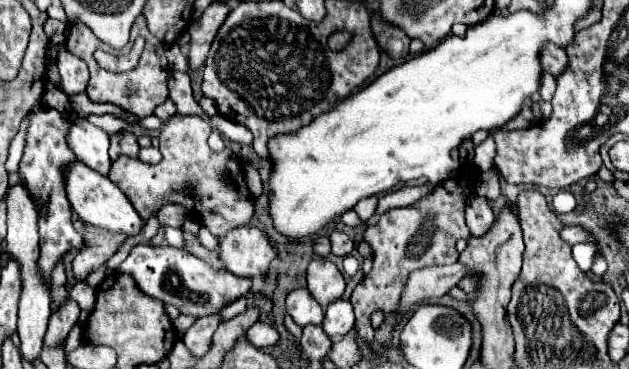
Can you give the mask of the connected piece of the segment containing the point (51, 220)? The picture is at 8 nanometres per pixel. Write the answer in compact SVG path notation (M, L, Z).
M41 107L39 111L33 113L33 125L27 129L27 143L25 143L25 153L19 163L19 175L27 183L27 189L35 197L35 203L39 205L39 237L41 237L41 253L39 253L39 271L43 277L51 277L55 261L65 255L73 247L83 247L83 237L77 233L71 225L71 205L67 201L67 195L63 193L63 177L59 169L67 165L67 161L75 161L75 155L71 149L67 149L65 135L67 135L67 125L55 109Z

